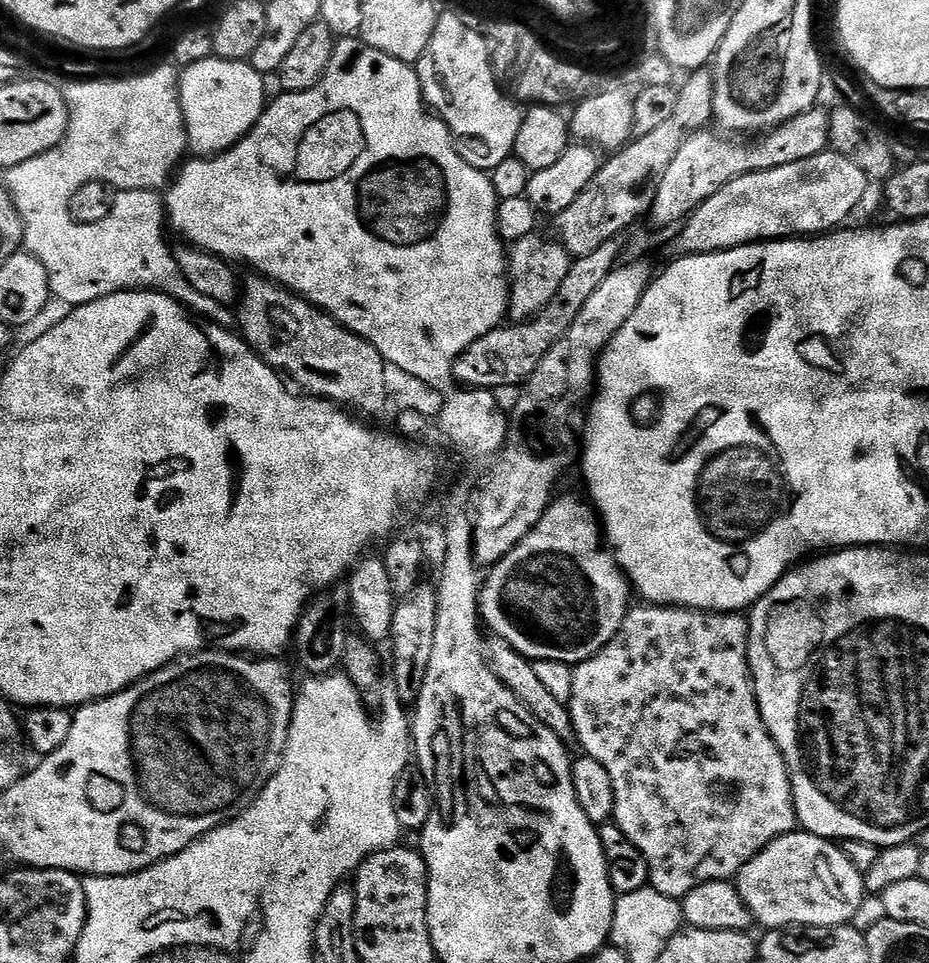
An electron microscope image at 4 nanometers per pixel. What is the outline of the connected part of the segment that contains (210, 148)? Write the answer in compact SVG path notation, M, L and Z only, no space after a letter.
M209 58L194 62L194 66L179 73L178 79L188 146L196 158L211 158L229 152L259 122L266 107L265 77L243 60Z

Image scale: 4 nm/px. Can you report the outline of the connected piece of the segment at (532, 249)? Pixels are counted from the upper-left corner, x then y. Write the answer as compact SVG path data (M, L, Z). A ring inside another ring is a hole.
M540 234L527 236L511 245L508 257L510 303L507 319L512 322L535 320L543 308L550 306L562 282L566 282L566 274L570 274L573 263L574 257L561 244L552 238L543 240Z

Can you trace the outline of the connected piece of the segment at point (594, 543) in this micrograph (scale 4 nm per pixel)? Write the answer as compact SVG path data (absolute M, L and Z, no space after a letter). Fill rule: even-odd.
M564 496L561 500L560 497L553 499L552 503L548 505L548 509L542 514L538 526L534 526L534 530L530 530L530 534L526 534L526 538L522 538L522 542L518 542L518 546L514 546L514 550L510 550L510 554L506 554L506 558L502 558L499 564L495 565L489 572L492 573L489 576L487 573L480 589L480 619L483 627L491 635L497 636L502 642L506 642L511 648L518 650L518 654L522 654L527 660L533 662L549 660L550 662L558 662L569 666L586 662L591 656L598 654L598 650L602 650L607 646L614 638L614 634L618 634L618 630L622 626L630 607L628 578L624 575L624 571L618 567L616 559L606 547L606 541L602 535L602 524L594 511L593 505L588 502L583 504L582 501L575 500L572 496Z

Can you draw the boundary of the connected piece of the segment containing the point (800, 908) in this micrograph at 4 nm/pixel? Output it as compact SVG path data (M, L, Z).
M803 830L788 832L785 836L779 836L774 842L770 842L757 856L750 858L750 862L746 862L746 866L742 866L734 877L734 883L738 894L742 898L742 902L750 910L753 921L757 925L761 924L761 929L771 930L774 928L833 928L839 924L847 924L855 921L856 911L864 904L866 893L864 891L864 877L854 866L854 862L850 862L850 858L846 858L843 847L839 843L827 840L821 836L815 836Z

